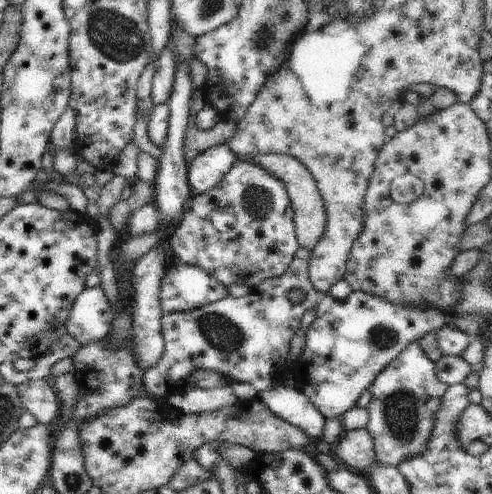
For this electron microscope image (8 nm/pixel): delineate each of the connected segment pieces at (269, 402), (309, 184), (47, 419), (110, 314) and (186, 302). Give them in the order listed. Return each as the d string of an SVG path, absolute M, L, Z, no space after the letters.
M270 386L259 392L258 399L274 414L298 426L314 440L322 441L325 416L297 386Z
M258 154L258 156L237 156L240 162L250 162L260 166L262 170L272 173L274 178L279 178L284 183L291 205L294 210L294 226L296 226L296 236L300 247L307 248L312 251L314 246L320 242L324 232L326 232L327 214L324 199L318 190L317 182L314 180L312 173L304 166L298 158L290 156L290 154Z
M29 380L17 387L25 412L30 412L38 424L50 424L60 410L60 401L51 380Z
M96 285L86 288L74 300L66 324L68 333L82 347L100 342L109 334L115 315L102 287Z
M175 261L160 284L163 314L186 312L218 302L228 296L228 288L200 266Z

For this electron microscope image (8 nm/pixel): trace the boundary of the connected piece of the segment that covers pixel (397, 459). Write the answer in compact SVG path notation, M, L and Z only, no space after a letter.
M418 341L408 344L390 364L386 365L386 368L376 376L368 388L372 397L366 406L369 414L366 430L375 438L374 458L378 463L397 467L410 458L416 458L418 454L422 454L427 449L430 433L434 430L436 413L448 387L447 384L438 380L435 362L424 354Z

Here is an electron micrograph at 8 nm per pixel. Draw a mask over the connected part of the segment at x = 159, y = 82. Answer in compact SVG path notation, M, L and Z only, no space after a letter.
M164 47L158 55L158 68L154 73L152 83L152 102L154 107L159 104L168 104L172 92L174 92L173 84L176 74L176 60L172 50Z

